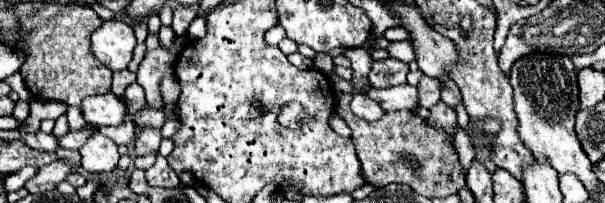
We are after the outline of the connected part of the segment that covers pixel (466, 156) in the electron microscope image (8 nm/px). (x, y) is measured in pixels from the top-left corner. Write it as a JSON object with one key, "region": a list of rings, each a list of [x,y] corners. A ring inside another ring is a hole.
{"region":[[[458,130],[458,134],[454,134],[454,144],[456,144],[458,156],[460,156],[460,164],[466,170],[468,164],[472,162],[472,158],[474,158],[474,152],[476,152],[474,146],[472,146],[472,140],[466,136],[464,130]]]}

